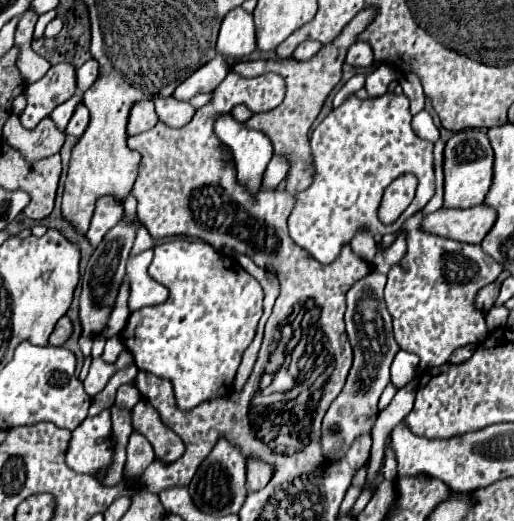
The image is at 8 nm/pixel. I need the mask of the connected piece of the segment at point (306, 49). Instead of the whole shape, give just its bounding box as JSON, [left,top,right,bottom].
[294,41,320,59]

